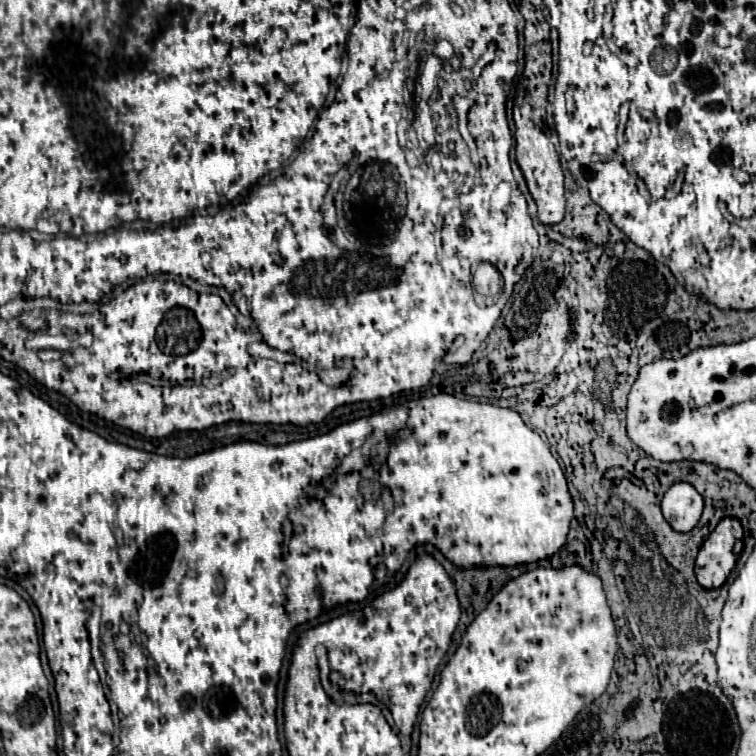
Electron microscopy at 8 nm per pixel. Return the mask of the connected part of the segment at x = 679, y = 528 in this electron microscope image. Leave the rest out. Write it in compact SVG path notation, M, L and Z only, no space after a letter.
M686 482L674 484L662 500L662 514L676 532L690 532L702 516L704 500Z

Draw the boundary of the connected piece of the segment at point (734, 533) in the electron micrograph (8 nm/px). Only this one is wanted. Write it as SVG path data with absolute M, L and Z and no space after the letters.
M724 518L702 544L696 558L696 580L702 588L720 588L742 552L742 526L736 518Z

